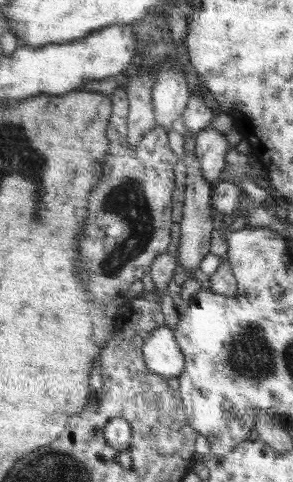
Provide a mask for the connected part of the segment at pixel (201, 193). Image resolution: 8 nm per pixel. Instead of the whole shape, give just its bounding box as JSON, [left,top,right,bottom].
[176,133,213,273]

